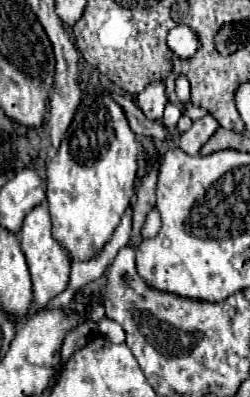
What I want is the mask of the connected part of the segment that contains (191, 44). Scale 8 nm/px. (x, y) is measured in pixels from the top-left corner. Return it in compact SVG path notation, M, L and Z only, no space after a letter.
M175 26L169 36L167 36L169 48L179 56L179 58L191 58L197 52L197 38L189 26Z

